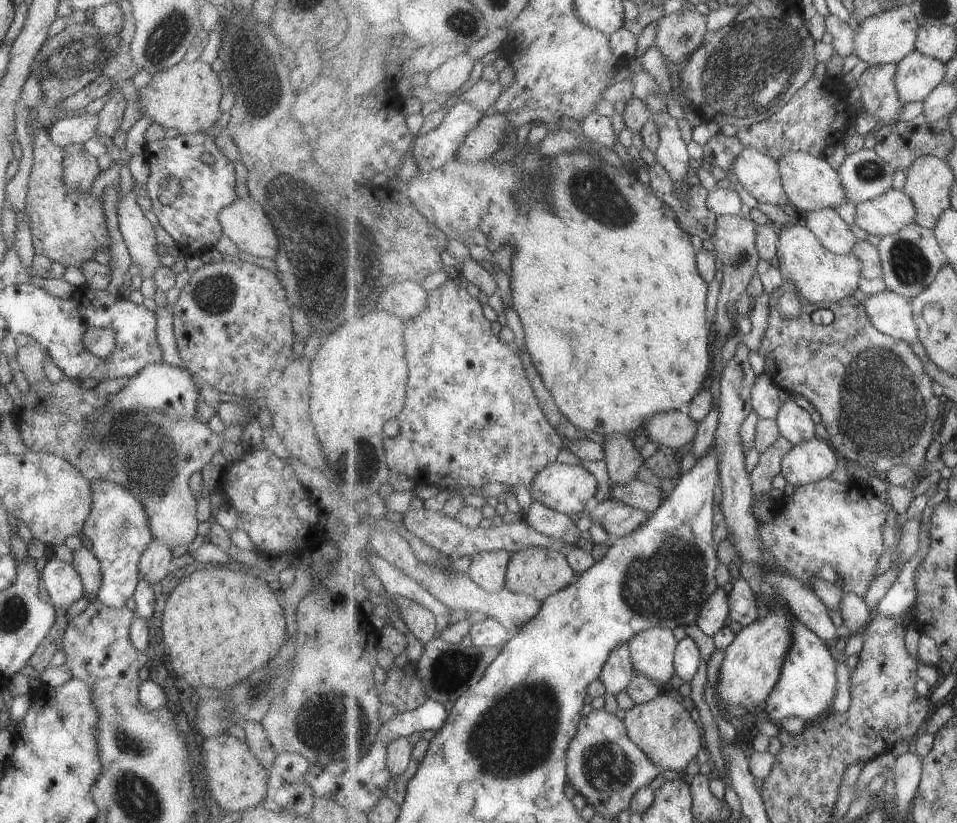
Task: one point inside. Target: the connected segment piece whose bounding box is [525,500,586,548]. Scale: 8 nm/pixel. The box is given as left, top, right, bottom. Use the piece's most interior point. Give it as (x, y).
(547, 520)

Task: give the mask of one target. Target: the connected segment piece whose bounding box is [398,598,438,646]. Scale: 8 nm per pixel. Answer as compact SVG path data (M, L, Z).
M398 598L398 605L402 609L401 615L409 630L423 646L436 639L436 632L438 632L436 614L427 605L424 607L422 604L402 598Z

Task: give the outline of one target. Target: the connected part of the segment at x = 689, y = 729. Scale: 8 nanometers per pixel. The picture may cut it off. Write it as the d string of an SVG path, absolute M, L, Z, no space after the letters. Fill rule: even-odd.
M670 694L660 695L646 704L637 704L626 712L625 722L632 740L643 747L644 752L661 768L684 773L692 760L702 759L704 733L696 722L694 714L684 706L680 699Z

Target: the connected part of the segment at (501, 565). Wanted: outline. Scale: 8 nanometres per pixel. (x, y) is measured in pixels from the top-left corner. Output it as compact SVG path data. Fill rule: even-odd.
M510 550L480 552L473 557L467 574L489 592L504 590L507 588L507 574L514 555Z

